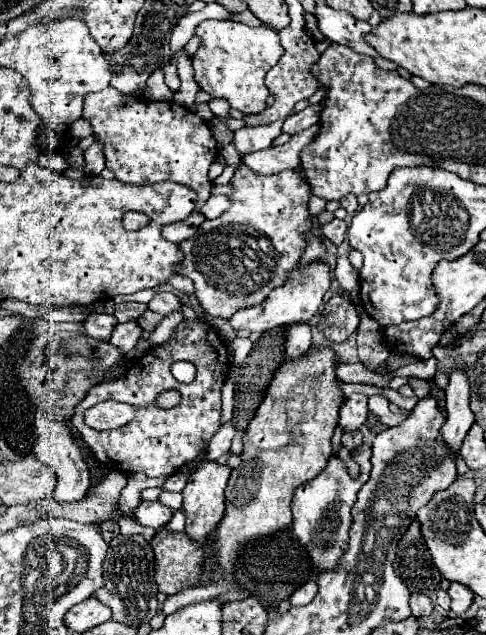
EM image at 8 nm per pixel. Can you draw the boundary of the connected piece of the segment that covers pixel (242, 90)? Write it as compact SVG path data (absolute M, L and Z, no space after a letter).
M203 20L195 28L201 46L191 58L195 68L195 82L201 90L209 92L213 98L225 98L231 108L247 114L259 114L267 108L269 90L265 86L265 74L283 56L283 46L275 30L251 28L229 20Z

